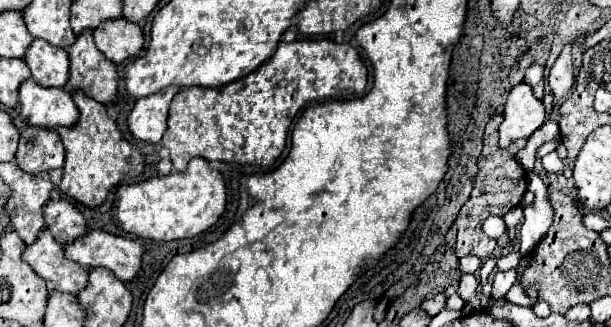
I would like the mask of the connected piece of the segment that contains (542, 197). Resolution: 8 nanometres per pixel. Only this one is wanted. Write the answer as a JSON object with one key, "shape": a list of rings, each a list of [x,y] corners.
{"shape":[[[534,172],[527,174],[528,187],[535,195],[532,205],[523,208],[523,224],[520,228],[520,254],[528,254],[548,232],[554,211],[548,200],[546,186]]]}

